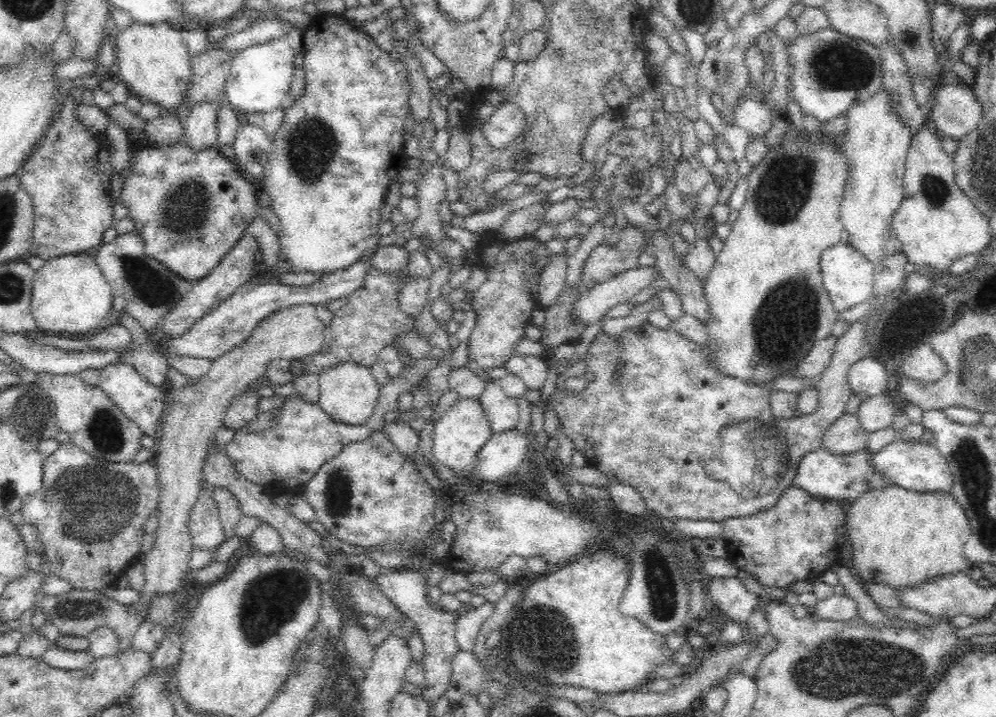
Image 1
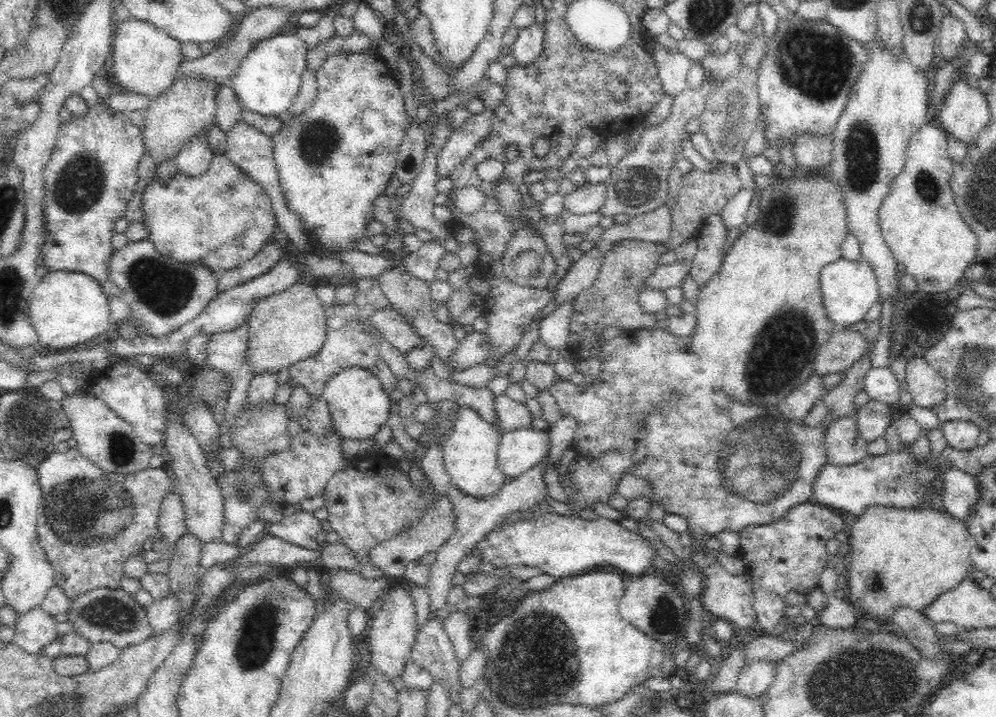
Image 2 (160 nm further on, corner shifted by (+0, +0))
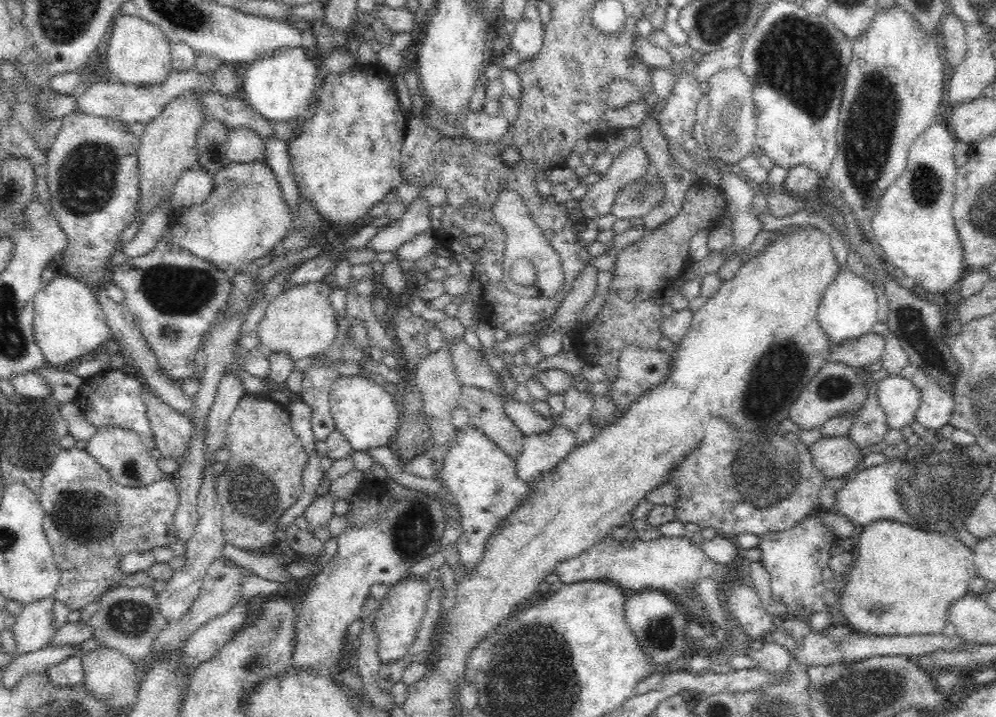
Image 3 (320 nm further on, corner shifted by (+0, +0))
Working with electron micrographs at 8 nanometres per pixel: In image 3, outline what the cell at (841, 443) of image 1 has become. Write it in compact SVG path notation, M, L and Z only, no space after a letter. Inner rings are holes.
M847 436L821 438L809 449L814 468L827 480L840 479L861 464L860 449Z

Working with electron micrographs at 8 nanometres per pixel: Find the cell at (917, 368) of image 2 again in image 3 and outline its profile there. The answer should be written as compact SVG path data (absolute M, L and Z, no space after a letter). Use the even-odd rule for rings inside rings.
M910 364L899 375L912 382L920 391L921 405L916 415L916 423L926 430L934 430L936 434L944 426L951 424L955 402L950 393L944 391L928 373Z

